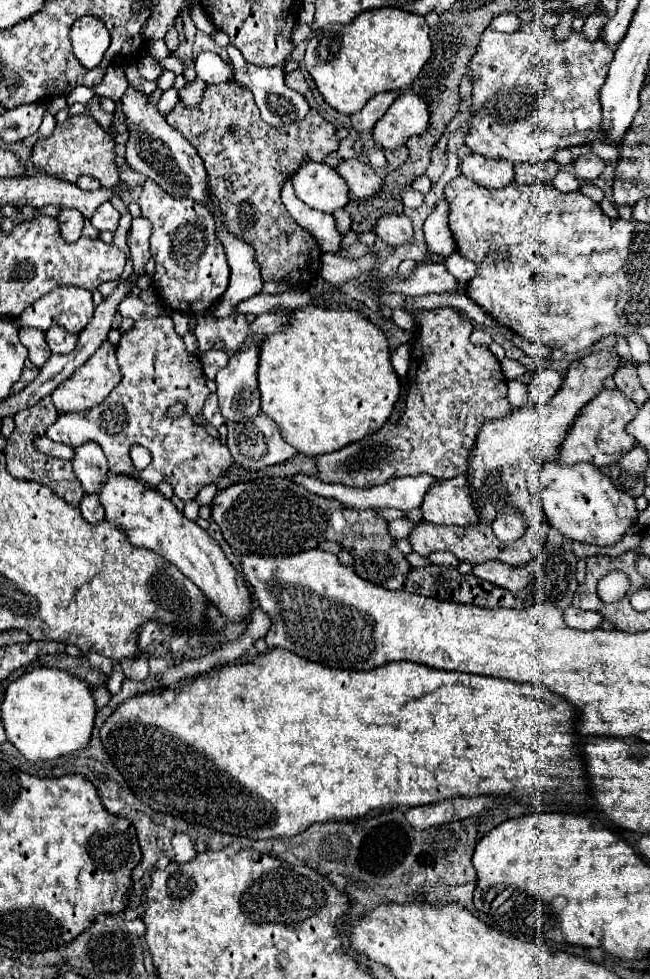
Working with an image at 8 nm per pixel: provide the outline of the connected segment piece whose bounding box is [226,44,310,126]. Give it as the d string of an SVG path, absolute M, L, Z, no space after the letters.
M230 44L226 46L228 50L228 56L232 60L232 68L234 68L234 80L246 88L252 90L254 94L254 100L260 108L260 114L262 114L262 120L272 124L272 126L284 126L284 124L292 124L292 122L298 122L306 116L306 112L310 110L306 98L296 92L296 90L290 90L286 84L284 84L284 72L282 72L282 66L274 66L274 68L262 68L262 66L254 66L254 64L248 64L242 54Z

